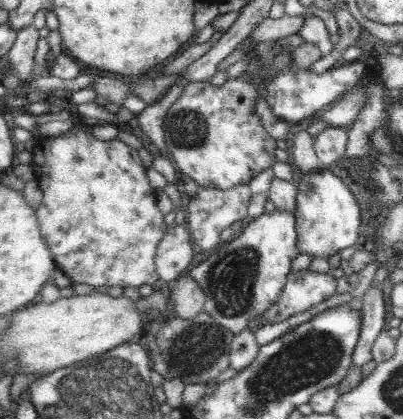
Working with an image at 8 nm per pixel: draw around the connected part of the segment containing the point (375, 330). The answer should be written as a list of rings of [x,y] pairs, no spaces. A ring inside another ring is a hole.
[[[379,287],[369,289],[361,301],[360,335],[352,354],[352,363],[361,367],[372,361],[372,346],[385,328],[385,297]]]

